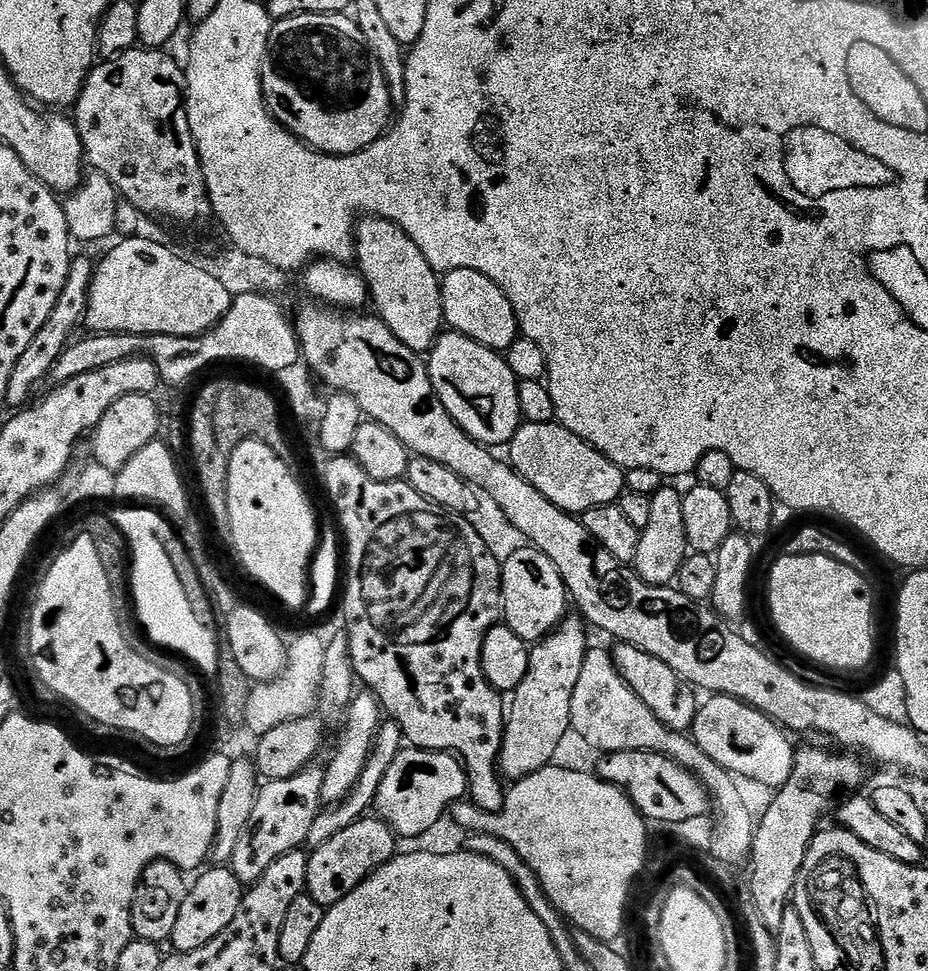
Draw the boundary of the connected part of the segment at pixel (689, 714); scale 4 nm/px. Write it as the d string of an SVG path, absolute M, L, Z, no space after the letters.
M617 643L615 647L611 649L612 661L630 690L646 704L665 727L671 731L687 733L696 717L697 693L681 683L676 672L670 670L670 666L662 662L662 658L654 658L654 654L646 654L646 650L638 650L638 646Z

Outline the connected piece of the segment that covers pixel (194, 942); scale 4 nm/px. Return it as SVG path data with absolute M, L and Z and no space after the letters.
M208 866L200 874L196 881L191 881L186 902L182 902L182 911L174 926L170 944L176 952L198 950L206 946L206 942L214 942L214 938L218 938L218 934L222 934L222 930L234 922L234 914L238 914L238 906L242 906L246 888L238 882L238 878L234 878L231 867Z

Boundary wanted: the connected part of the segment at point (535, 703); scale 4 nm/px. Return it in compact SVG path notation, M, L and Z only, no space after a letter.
M575 619L561 620L560 625L549 636L531 645L528 673L526 678L522 678L522 686L511 693L510 703L506 708L504 741L500 747L498 765L505 781L515 782L526 778L531 772L549 767L558 742L564 737L566 730L572 727L571 703L574 688L590 647L589 629L585 621Z

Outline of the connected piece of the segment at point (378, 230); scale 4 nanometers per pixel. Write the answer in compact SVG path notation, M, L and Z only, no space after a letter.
M364 216L354 233L354 264L368 286L375 315L411 352L427 354L445 327L441 277L426 262L422 250L394 222Z

